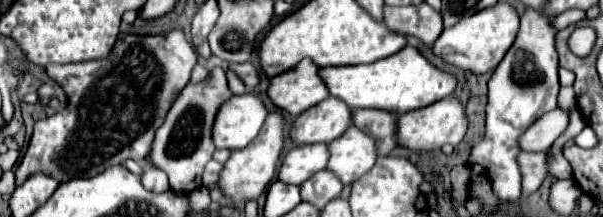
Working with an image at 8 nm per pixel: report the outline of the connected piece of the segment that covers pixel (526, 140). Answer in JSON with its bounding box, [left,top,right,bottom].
[521,111,569,151]

